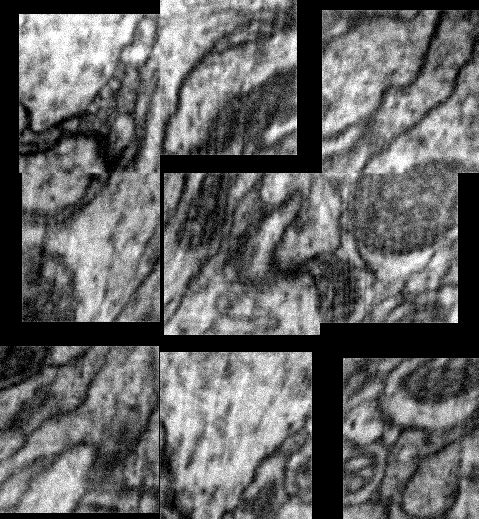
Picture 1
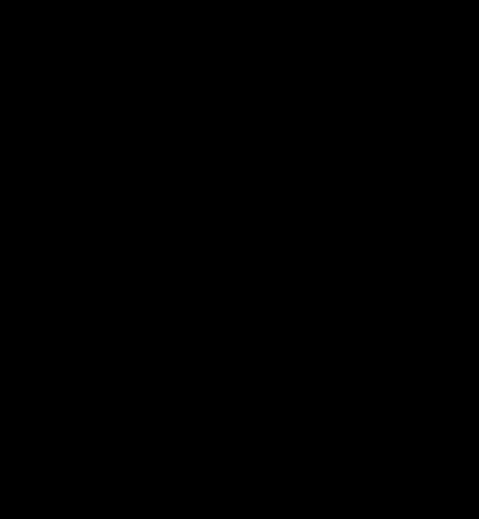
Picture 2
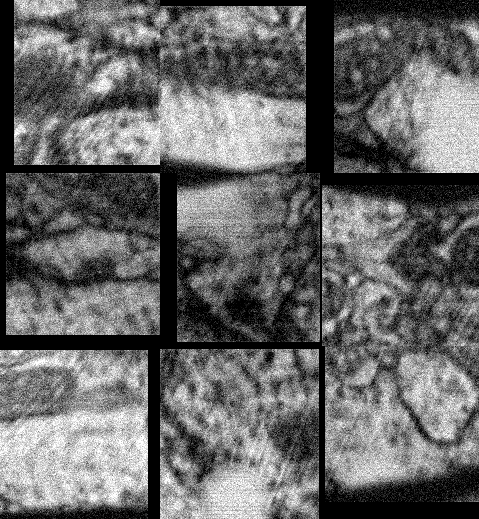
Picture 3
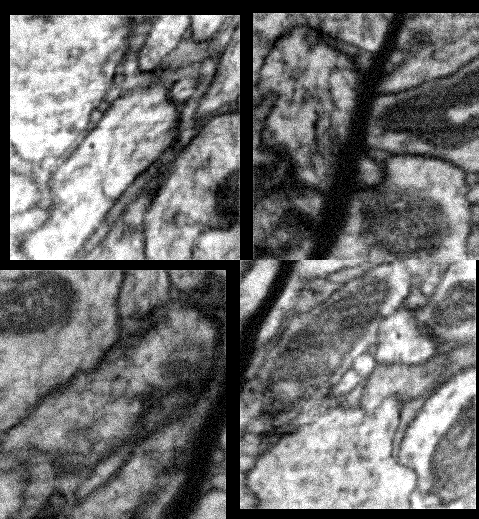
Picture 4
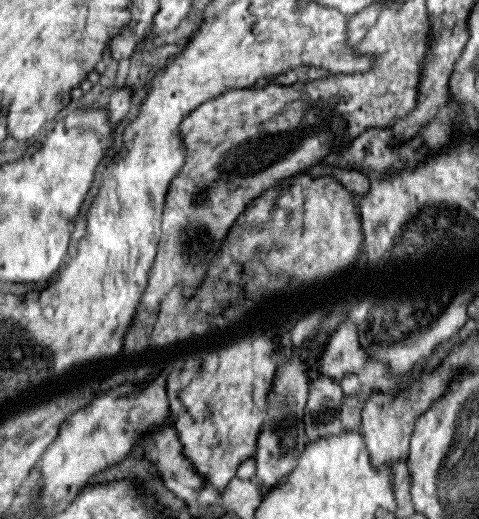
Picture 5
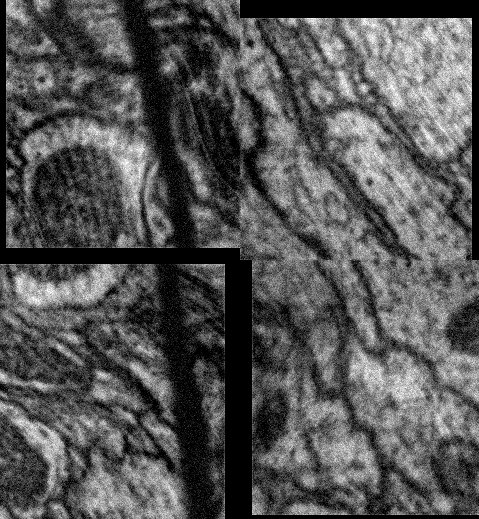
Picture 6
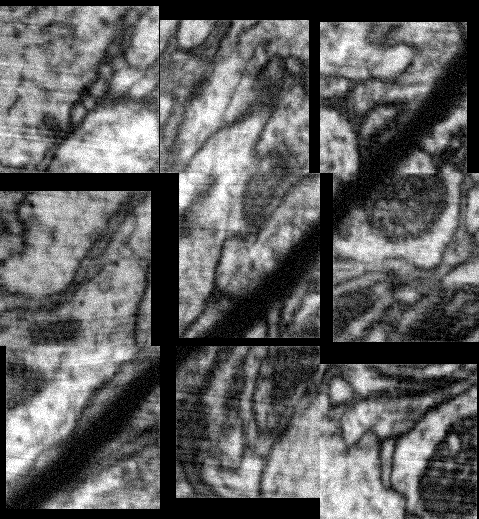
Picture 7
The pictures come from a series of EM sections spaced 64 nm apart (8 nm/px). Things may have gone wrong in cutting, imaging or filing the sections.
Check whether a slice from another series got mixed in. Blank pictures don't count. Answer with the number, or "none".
3

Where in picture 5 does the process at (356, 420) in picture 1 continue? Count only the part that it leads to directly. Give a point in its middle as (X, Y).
(345, 353)

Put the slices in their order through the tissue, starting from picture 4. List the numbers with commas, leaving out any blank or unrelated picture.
4, 7, 6, 5, 1

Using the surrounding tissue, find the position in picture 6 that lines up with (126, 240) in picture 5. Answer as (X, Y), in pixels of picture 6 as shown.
(326, 223)

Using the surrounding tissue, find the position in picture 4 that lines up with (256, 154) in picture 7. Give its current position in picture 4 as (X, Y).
(271, 130)

